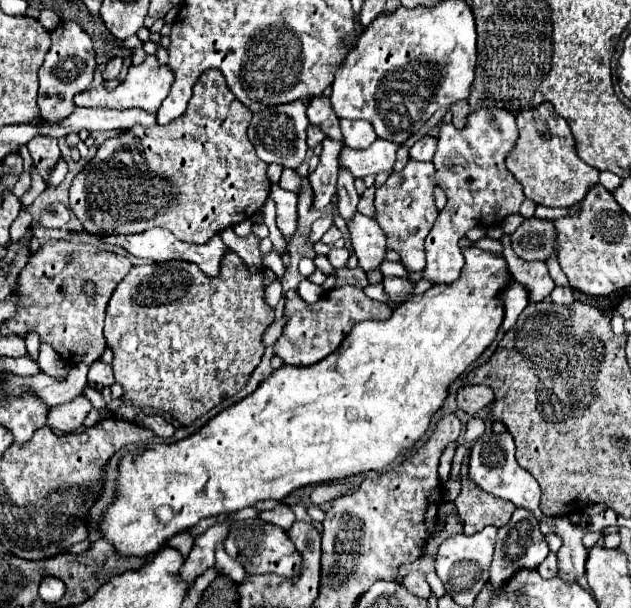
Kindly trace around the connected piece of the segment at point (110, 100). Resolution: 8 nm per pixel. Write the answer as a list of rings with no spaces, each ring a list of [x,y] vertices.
[[[146,57],[140,65],[132,65],[128,69],[126,79],[114,87],[96,87],[96,89],[86,89],[76,95],[76,105],[84,107],[110,107],[110,109],[144,109],[144,111],[158,111],[162,101],[166,99],[168,91],[172,87],[172,71],[168,65],[160,65],[156,57]]]

